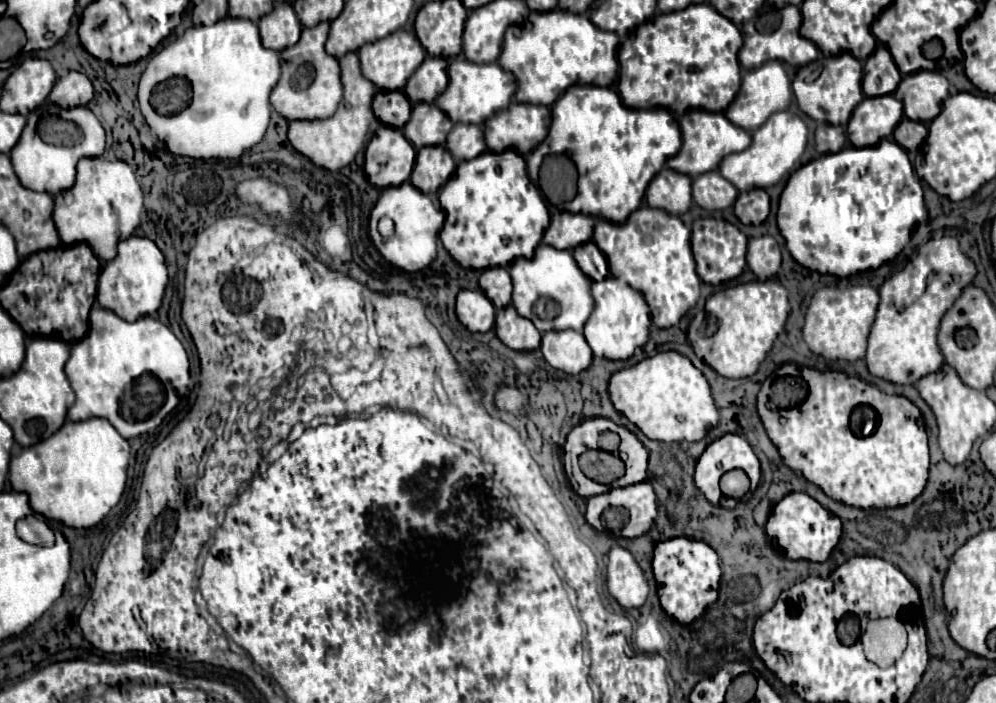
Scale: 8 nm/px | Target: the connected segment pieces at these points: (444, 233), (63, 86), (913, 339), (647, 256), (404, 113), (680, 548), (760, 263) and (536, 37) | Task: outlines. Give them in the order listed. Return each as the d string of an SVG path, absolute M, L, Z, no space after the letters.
M505 150L501 154L495 152L483 152L481 156L459 162L453 176L447 180L443 190L439 192L439 202L445 212L445 224L441 228L441 242L445 250L463 266L463 268L475 268L485 270L493 266L509 266L511 260L519 256L533 256L537 244L541 242L541 236L545 228L549 226L549 212L547 206L539 194L539 190L531 184L525 168L525 160L521 154L513 150Z
M69 72L57 78L49 100L61 108L75 108L85 106L93 98L93 84L85 74Z
M951 236L929 240L903 270L893 274L879 288L881 304L873 322L867 346L867 368L873 376L893 384L915 384L923 376L937 372L943 354L937 344L939 322L953 306L955 298L977 274L975 264L961 252L959 242Z
M641 206L625 224L597 220L593 234L593 242L601 248L601 252L605 252L611 274L615 276L617 268L617 274L621 274L629 286L645 296L653 326L657 328L675 326L699 298L701 280L695 272L689 240L691 232L677 216L649 206Z
M381 90L381 92L377 92L377 96L373 100L373 112L383 124L393 126L393 128L403 128L409 120L411 102L401 90L397 90L397 92Z
M671 538L655 546L653 556L653 574L657 580L657 594L663 610L681 624L691 624L703 610L717 600L719 590L719 558L717 552L699 540L689 538Z
M771 236L749 238L747 266L759 280L773 278L781 266L781 252L777 242Z
M549 10L549 12L529 12L529 16L521 22L521 24L515 24L511 26L507 32L505 32L505 42L503 42L503 52L499 56L499 64L513 72L513 76L517 76L517 102L529 102L529 104L543 104L543 106L551 106L569 86L573 84L580 85L593 85L593 86L613 86L618 78L619 72L619 60L617 60L617 46L619 46L619 40L613 32L605 32L601 28L597 28L587 16L583 14L571 14L571 12L565 12L565 10Z

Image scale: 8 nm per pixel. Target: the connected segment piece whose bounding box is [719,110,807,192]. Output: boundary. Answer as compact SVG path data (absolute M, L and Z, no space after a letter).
M787 110L775 112L769 120L753 132L753 142L747 150L739 154L729 154L719 166L719 172L737 188L737 190L753 190L753 188L769 188L777 184L801 158L807 146L807 126L805 122Z

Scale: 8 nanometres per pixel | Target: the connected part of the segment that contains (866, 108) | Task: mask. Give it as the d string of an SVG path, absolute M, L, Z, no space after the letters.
M895 96L865 98L849 120L849 142L855 148L873 146L889 138L903 120L903 104Z

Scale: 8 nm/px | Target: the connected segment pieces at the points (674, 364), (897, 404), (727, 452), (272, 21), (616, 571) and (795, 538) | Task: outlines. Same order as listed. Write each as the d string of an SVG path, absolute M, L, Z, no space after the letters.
M661 352L639 364L619 370L609 380L613 406L627 416L647 438L659 442L695 442L719 424L719 410L713 402L707 378L679 352Z
M811 368L799 370L803 370L801 376L783 376L771 386L769 398L777 408L767 406L767 410L759 410L765 430L777 446L783 462L801 472L809 482L817 484L829 498L849 506L895 508L913 502L923 492L929 472L927 434L915 422L919 416L917 406L905 396L887 396L877 386L851 378L843 372L835 372L833 376Z
M725 434L723 438L711 442L705 452L701 454L701 458L697 460L697 470L695 470L695 484L697 488L705 494L705 498L711 502L711 504L721 504L723 500L723 492L719 490L719 478L729 472L729 470L735 470L735 468L741 468L747 472L749 480L751 480L751 490L755 490L759 486L759 480L761 480L761 466L759 466L759 458L755 456L753 448L749 446L749 442L745 438L741 438L739 434Z
M275 4L273 12L259 20L261 42L265 48L273 48L277 52L297 44L301 36L301 22L297 20L291 4Z
M621 546L609 550L607 588L623 608L639 608L647 599L647 580L643 570L633 554Z
M791 492L781 502L773 506L773 512L767 522L767 536L789 556L791 560L811 560L811 562L825 562L833 548L842 538L843 524L841 520L825 510L817 500L813 500L805 492Z

